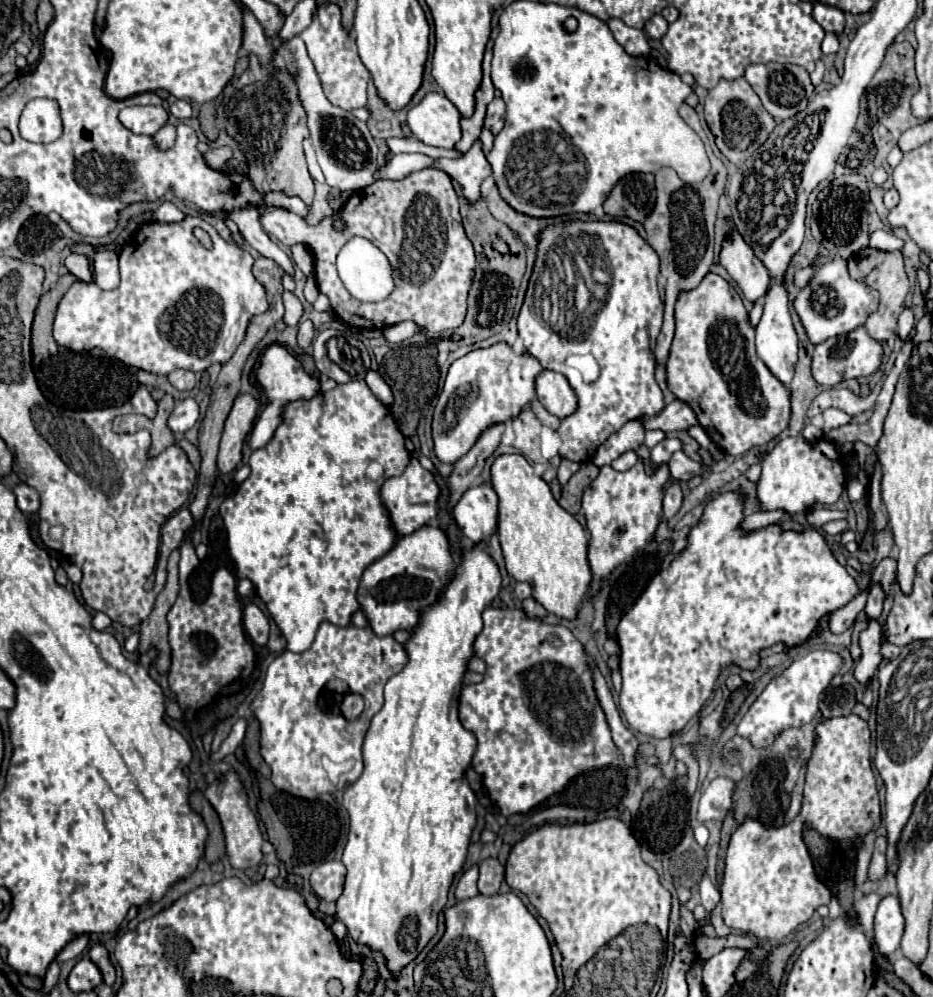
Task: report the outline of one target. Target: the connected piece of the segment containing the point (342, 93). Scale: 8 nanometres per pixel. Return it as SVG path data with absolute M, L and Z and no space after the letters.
M329 4L319 8L317 16L313 18L311 26L301 34L303 42L307 44L307 52L309 58L315 64L315 70L321 78L323 84L323 92L327 96L327 100L339 108L361 108L367 102L367 84L371 80L367 68L363 68L359 56L357 56L357 48L353 38L343 30L341 26L341 12L337 6Z

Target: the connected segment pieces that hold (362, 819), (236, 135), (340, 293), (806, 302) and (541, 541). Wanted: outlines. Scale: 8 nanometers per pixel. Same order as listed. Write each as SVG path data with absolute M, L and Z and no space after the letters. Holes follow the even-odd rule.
M481 542L477 546L473 546L471 550L467 550L459 562L459 566L463 568L463 574L457 574L451 584L447 586L447 590L443 592L441 600L435 602L431 608L425 608L423 610L423 620L419 622L419 626L413 630L413 636L409 638L409 642L405 644L405 650L407 650L407 656L409 656L409 662L407 666L391 676L385 684L385 704L383 708L373 716L371 720L371 726L367 730L367 736L365 736L365 742L363 742L363 762L365 762L365 770L361 774L361 778L353 784L347 786L345 794L343 794L343 806L347 808L349 812L349 820L351 820L351 826L349 826L349 840L347 840L347 846L343 850L343 864L347 868L347 880L345 880L345 890L343 894L339 896L337 900L337 920L341 920L351 938L361 944L361 946L367 946L371 950L377 950L383 954L385 958L385 964L387 964L387 970L399 978L401 976L401 970L413 962L417 958L417 954L427 946L427 942L435 936L437 932L437 922L439 922L439 912L445 908L445 902L447 902L447 892L449 892L449 886L455 878L455 874L463 868L463 862L467 858L467 846L469 846L469 838L471 838L471 832L477 824L477 818L475 818L475 794L473 790L469 788L469 782L465 778L465 770L467 766L471 764L471 756L477 748L477 740L475 736L465 730L459 722L459 716L457 716L457 696L459 696L459 690L461 690L461 676L463 672L467 670L467 660L473 656L473 640L475 636L481 632L483 628L483 620L481 620L481 612L491 604L491 600L499 594L499 586L501 586L501 576L499 576L499 568L497 564L489 558L487 554L487 544Z
M275 68L267 82L253 82L217 102L217 130L225 130L235 140L235 150L245 156L247 178L259 194L285 192L301 198L309 208L315 196L315 184L307 170L303 140L309 138L307 112L299 100L299 88L293 74Z
M427 168L413 172L405 180L373 182L349 198L343 208L343 218L347 220L347 230L335 232L331 228L331 218L325 218L319 226L309 226L301 216L277 208L263 214L261 224L285 246L303 242L311 248L315 256L317 286L329 296L333 312L349 326L383 330L403 320L411 320L417 326L439 334L457 328L463 322L467 292L475 270L475 250L465 234L459 216L459 200L445 172ZM353 236L363 236L373 242L391 262L395 288L383 302L359 302L339 280L335 260L343 244Z
M833 258L831 262L819 266L819 272L813 276L807 288L799 292L793 302L809 338L813 344L825 342L831 336L847 334L865 324L865 320L879 308L877 290L869 288L865 282L853 280L847 272L847 262L843 258Z
M503 454L495 458L491 464L491 486L499 496L499 540L507 572L515 580L529 582L533 586L533 598L549 612L567 620L575 618L577 608L581 606L591 584L591 570L587 564L587 534L583 526L557 504L547 482L535 474L533 466L521 454Z

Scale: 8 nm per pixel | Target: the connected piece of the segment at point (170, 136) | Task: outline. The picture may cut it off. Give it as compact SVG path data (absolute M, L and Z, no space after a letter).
M163 126L155 136L155 144L159 150L169 150L175 144L175 128L173 126Z

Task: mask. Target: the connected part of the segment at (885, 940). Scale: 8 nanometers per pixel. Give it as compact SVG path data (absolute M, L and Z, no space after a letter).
M887 894L875 914L875 944L881 954L891 956L901 942L905 918L901 912L901 900L897 894Z

